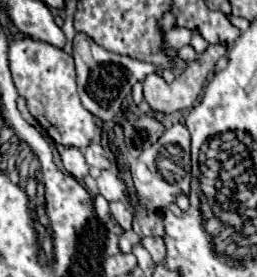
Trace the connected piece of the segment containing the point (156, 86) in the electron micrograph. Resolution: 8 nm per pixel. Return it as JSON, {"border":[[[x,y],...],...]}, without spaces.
{"border":[[[209,45],[209,49],[193,61],[173,83],[165,83],[159,75],[147,75],[143,81],[143,97],[155,113],[175,113],[193,107],[215,63],[227,53],[225,45]]]}

